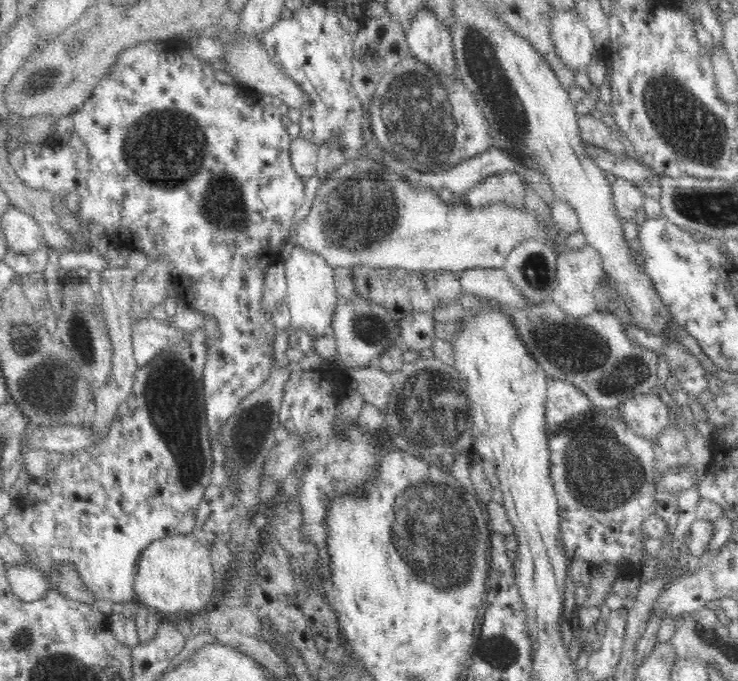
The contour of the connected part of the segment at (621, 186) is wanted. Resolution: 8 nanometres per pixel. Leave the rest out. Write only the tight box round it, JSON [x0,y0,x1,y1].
[609,176,644,221]

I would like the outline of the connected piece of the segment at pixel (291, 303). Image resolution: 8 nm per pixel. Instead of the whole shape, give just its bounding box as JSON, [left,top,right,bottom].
[282,246,339,337]

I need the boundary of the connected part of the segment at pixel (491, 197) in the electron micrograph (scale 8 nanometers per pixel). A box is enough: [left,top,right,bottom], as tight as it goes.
[464,172,524,208]

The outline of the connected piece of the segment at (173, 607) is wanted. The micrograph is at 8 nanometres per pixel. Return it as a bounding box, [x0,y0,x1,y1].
[135,533,217,618]

